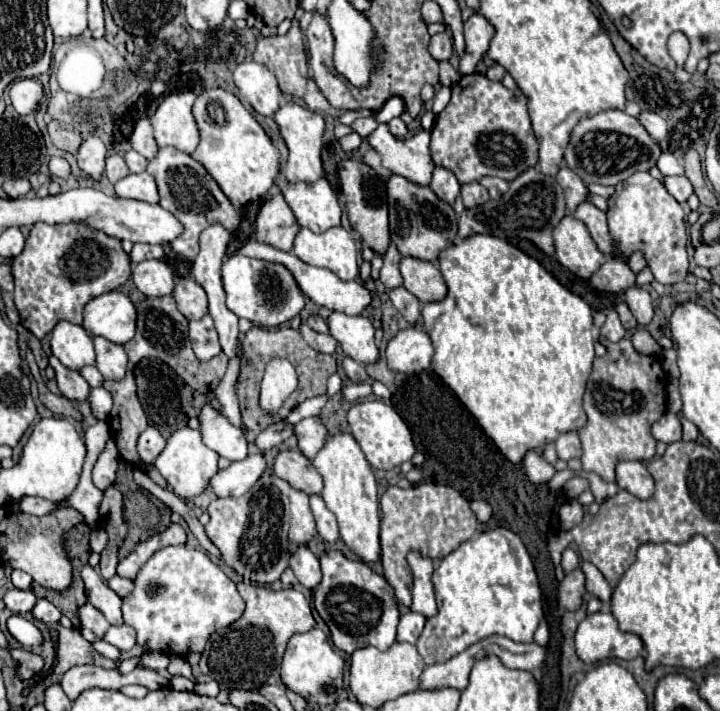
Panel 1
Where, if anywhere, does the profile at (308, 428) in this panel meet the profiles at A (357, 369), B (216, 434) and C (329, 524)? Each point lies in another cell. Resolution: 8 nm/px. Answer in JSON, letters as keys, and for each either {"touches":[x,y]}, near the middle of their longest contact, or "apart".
{"A":"apart","B":"apart","C":"apart"}

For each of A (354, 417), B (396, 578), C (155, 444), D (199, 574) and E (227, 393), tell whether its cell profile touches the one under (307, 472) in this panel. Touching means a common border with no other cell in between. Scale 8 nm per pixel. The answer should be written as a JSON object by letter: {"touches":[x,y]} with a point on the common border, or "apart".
{"A":"apart","B":"apart","C":"apart","D":"apart","E":"apart"}

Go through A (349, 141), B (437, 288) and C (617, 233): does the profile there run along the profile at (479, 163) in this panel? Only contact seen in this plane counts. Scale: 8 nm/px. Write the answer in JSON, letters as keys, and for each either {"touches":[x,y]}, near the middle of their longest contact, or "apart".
{"A":"apart","B":"apart","C":"apart"}

